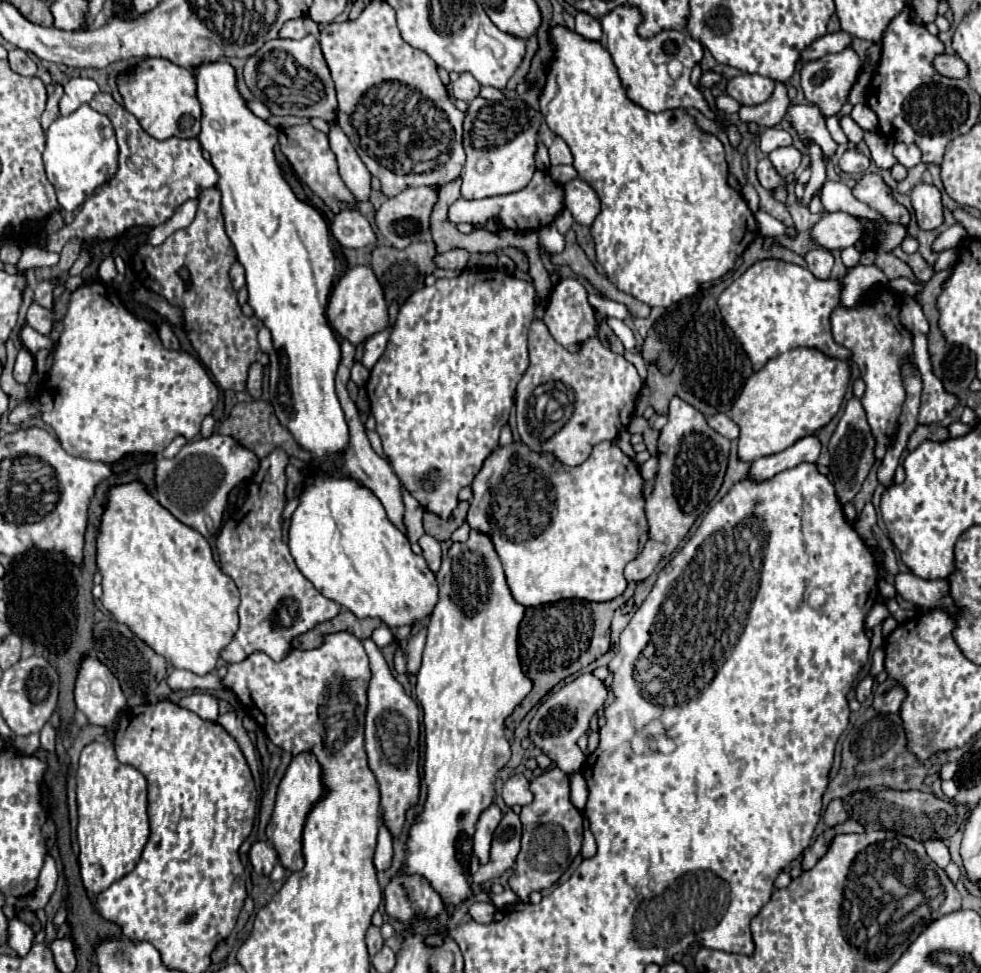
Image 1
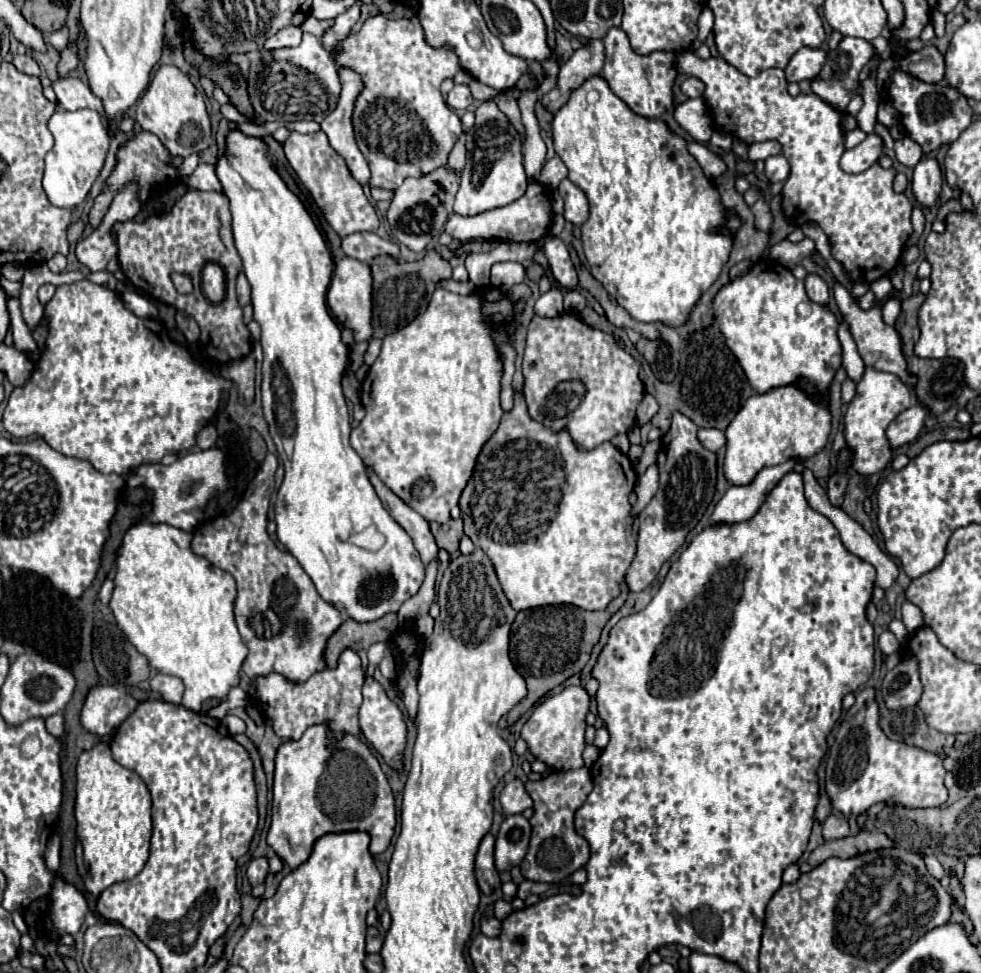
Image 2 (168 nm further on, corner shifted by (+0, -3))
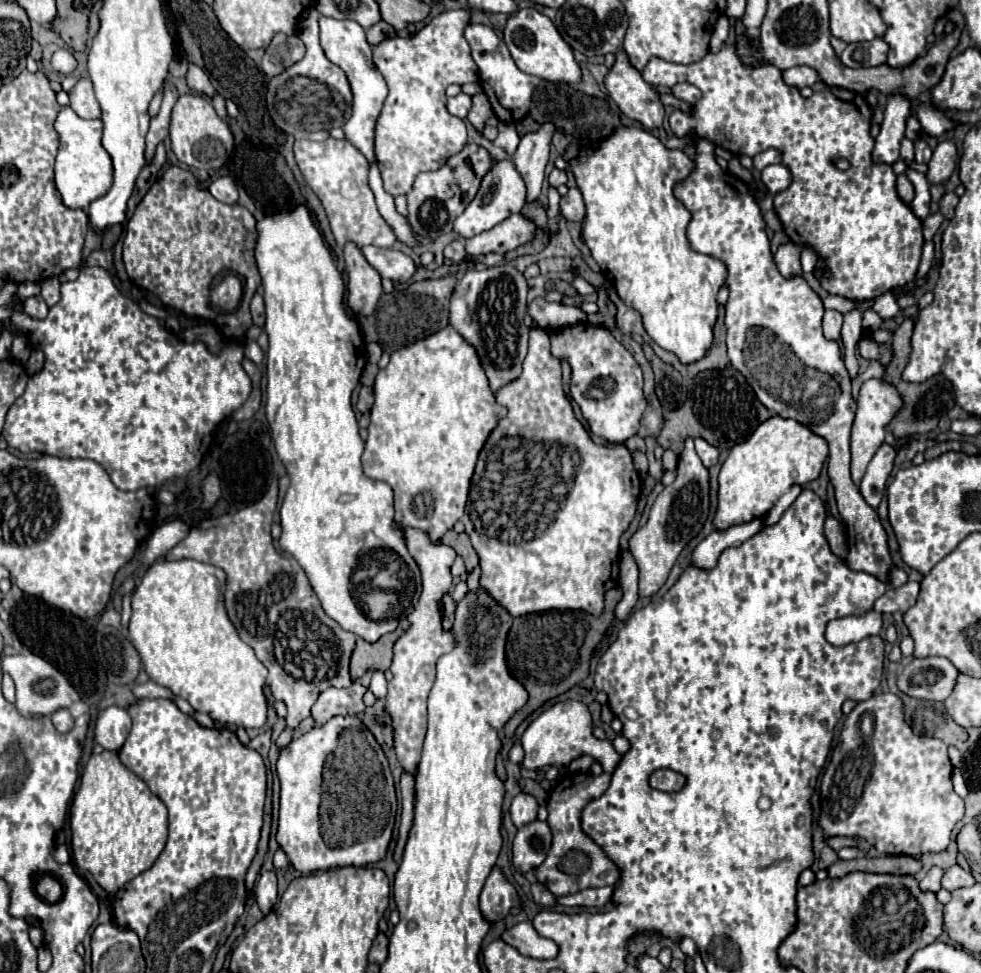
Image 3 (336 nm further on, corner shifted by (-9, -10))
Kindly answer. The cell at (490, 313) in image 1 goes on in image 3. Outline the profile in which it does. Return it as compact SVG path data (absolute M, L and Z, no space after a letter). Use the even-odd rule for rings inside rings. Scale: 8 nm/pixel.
M452 326L444 328L444 332L436 332L436 336L430 336L428 340L418 340L416 344L410 344L408 348L400 348L390 356L388 366L378 372L376 382L374 382L374 404L370 408L370 426L368 426L366 450L362 454L362 466L364 466L364 474L368 478L384 480L392 486L392 490L394 490L394 522L398 528L402 528L402 530L418 528L422 532L428 532L428 536L434 544L440 544L442 536L465 514L468 488L470 488L470 478L472 478L472 472L476 466L476 456L478 456L480 448L484 446L488 432L492 432L492 428L498 424L498 420L504 418L504 412L506 412L506 408L496 404L496 400L488 388L488 380L484 376L484 370L480 368L480 360L476 360L476 350L456 330L452 330Z

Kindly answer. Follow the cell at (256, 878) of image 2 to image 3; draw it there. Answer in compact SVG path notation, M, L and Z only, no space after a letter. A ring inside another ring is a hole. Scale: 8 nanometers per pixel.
M262 872L256 880L256 902L264 914L268 914L278 898L276 890L276 874L274 872Z

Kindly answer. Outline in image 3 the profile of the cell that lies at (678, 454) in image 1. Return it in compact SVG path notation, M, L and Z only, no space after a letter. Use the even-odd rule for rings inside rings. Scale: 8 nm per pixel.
M692 438L686 440L684 452L678 458L678 476L676 480L666 486L656 502L650 508L648 522L634 532L630 538L630 554L634 556L638 564L638 594L640 598L650 598L654 596L666 582L678 554L682 548L700 532L702 524L706 522L708 516L708 470L700 464L700 458L696 456Z

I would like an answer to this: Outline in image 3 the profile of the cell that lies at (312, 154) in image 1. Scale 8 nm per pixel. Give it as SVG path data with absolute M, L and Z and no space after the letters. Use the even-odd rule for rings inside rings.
M298 138L294 142L294 158L306 184L320 198L338 246L352 240L360 248L368 244L390 248L396 242L396 236L380 216L374 194L368 186L368 160L348 140L328 138L324 142L314 142Z

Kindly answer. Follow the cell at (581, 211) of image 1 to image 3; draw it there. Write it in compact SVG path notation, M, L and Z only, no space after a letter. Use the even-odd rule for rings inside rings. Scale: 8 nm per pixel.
M568 188L566 196L560 198L560 214L570 222L582 222L586 210L584 210L582 192L578 188Z

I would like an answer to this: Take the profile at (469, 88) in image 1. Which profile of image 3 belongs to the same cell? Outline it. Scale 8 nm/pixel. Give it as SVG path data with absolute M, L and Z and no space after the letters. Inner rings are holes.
M460 92L458 96L452 96L448 98L448 112L452 116L458 116L458 118L466 118L468 116L468 110L472 106L472 98L464 92Z

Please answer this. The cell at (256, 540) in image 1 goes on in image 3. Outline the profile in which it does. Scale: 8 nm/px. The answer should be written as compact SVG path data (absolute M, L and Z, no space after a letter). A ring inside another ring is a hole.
M272 480L268 492L258 500L256 504L250 504L236 514L224 514L218 518L208 518L190 528L188 536L176 544L164 558L166 560L182 560L192 558L206 564L220 566L226 572L226 590L224 590L224 606L228 612L230 622L238 630L240 638L254 648L258 660L268 668L266 684L270 686L276 700L286 702L288 714L286 714L286 726L276 740L276 748L286 748L294 736L296 726L310 716L310 710L318 696L328 688L346 688L352 684L348 674L350 656L356 644L356 636L352 632L344 632L330 616L324 614L320 608L320 602L300 568L300 564L294 558L286 558L280 552L276 552L270 536L272 518L278 506L278 480Z

